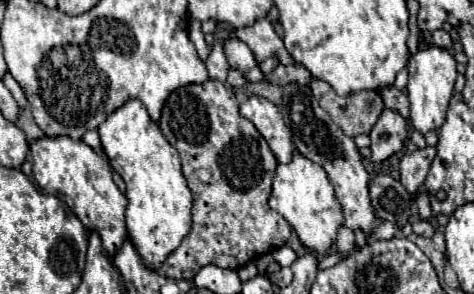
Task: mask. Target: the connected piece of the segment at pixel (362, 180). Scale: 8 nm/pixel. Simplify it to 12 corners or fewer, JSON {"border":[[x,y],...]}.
{"border":[[292,83],[282,117],[296,151],[326,171],[352,231],[378,217],[354,139]]}

